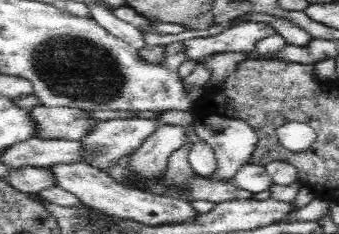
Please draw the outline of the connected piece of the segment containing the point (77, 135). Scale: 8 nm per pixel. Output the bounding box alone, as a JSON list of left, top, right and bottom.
[26,105,101,141]

